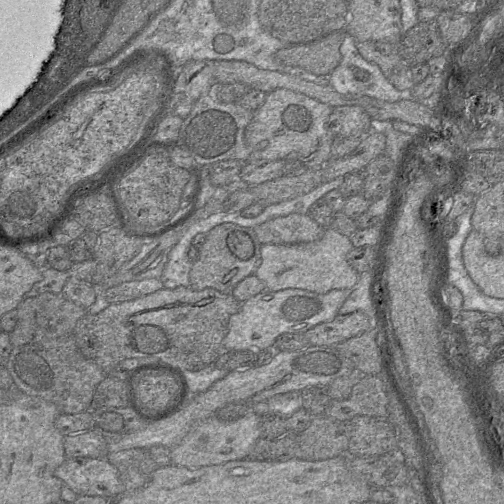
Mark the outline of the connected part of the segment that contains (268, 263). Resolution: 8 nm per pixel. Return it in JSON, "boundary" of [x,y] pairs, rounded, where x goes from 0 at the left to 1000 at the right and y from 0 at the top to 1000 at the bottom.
{"boundary":[[[649,452],[637,474],[577,486],[518,484],[518,522],[506,544],[534,577],[599,573],[629,583],[657,575],[700,573],[712,542],[688,518],[698,492],[694,472],[659,452]]]}

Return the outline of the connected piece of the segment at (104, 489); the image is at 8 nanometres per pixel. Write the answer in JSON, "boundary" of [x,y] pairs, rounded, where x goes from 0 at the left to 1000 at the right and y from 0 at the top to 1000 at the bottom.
{"boundary":[[[131,909],[109,942],[155,984],[226,986],[248,976],[232,929],[212,909]]]}

